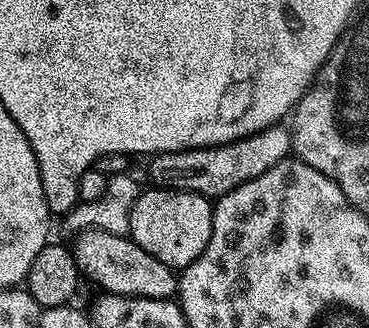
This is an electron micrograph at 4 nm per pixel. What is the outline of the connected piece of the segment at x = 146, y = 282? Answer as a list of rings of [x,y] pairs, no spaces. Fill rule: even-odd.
[[[88,228],[79,232],[74,237],[74,240],[73,251],[80,273],[86,279],[88,276],[97,287],[103,288],[99,290],[104,293],[112,296],[140,296],[141,298],[169,300],[179,291],[179,277],[176,269],[165,266],[165,262],[159,261],[158,258],[153,258],[153,254],[141,250],[141,246],[137,246],[137,242],[131,239],[130,235],[119,235],[101,229]]]

